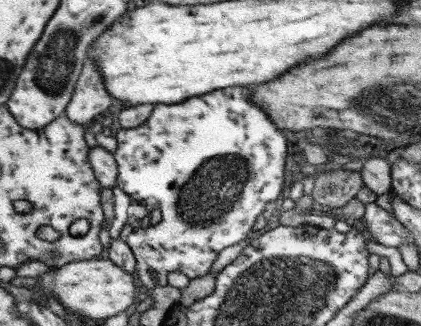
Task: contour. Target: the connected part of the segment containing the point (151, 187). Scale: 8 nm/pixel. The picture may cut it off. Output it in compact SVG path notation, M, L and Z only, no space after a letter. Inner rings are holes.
M222 88L217 89L215 92L209 94L202 94L201 96L194 96L175 104L155 104L149 118L146 122L136 126L135 128L122 128L115 134L118 140L118 146L113 156L117 163L117 186L128 194L130 198L135 200L143 200L143 198L157 198L159 206L161 206L161 214L163 220L155 226L147 226L145 230L133 230L127 223L122 229L122 240L130 247L134 258L136 259L136 270L139 282L143 285L143 290L148 288L152 289L154 286L167 286L167 275L171 272L181 272L189 280L199 279L206 276L213 265L215 259L221 251L229 246L239 244L245 238L248 238L253 231L253 224L262 214L269 202L274 202L279 198L281 190L283 190L284 169L287 158L287 139L285 138L284 131L277 128L269 116L265 116L267 112L263 112L263 108L257 108L251 100L249 100L249 90L253 88Z

